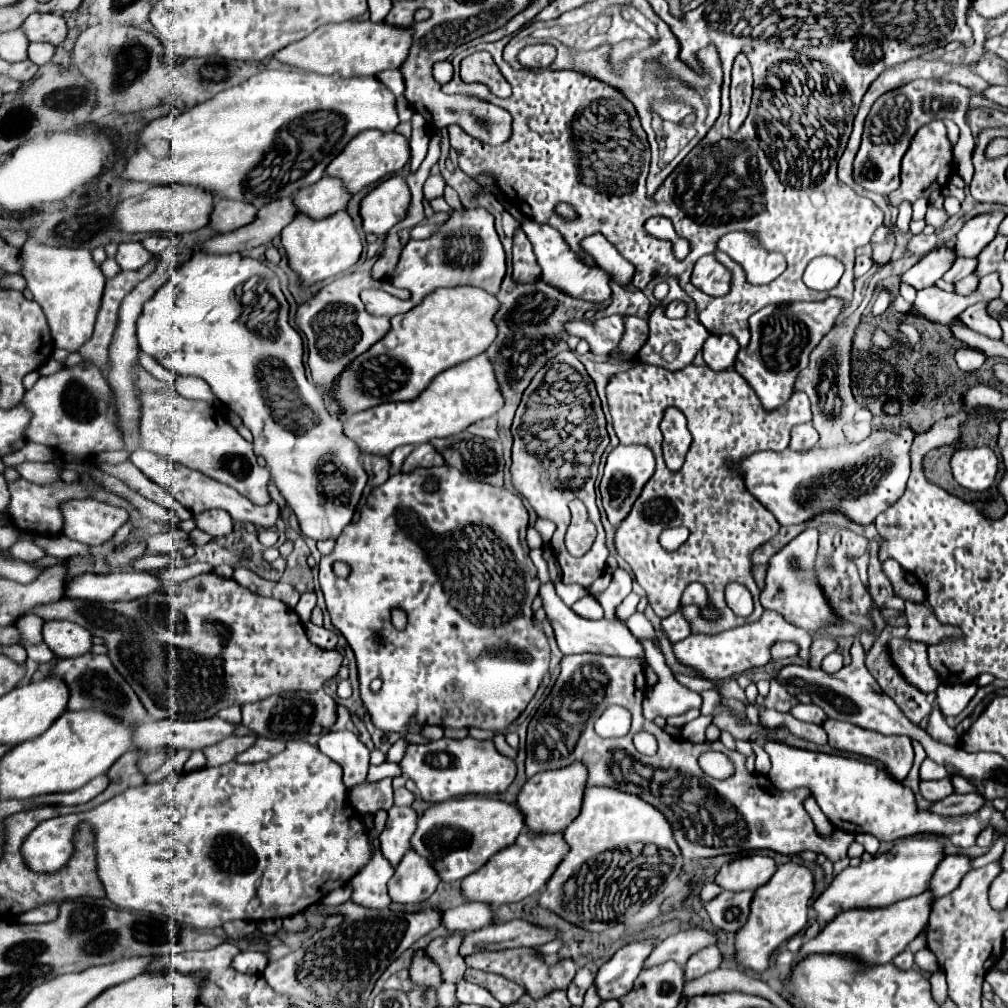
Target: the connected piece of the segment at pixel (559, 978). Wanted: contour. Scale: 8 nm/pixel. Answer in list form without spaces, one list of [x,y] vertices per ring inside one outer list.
[[[518,948],[518,950],[502,950],[502,952],[476,952],[466,958],[466,964],[468,964],[468,968],[478,968],[484,972],[494,972],[494,974],[506,976],[508,980],[522,986],[534,1000],[542,1000],[546,994],[552,994],[554,990],[566,990],[576,974],[576,964],[572,960],[562,960],[554,966],[548,966],[540,960],[540,956],[536,954],[534,948]]]

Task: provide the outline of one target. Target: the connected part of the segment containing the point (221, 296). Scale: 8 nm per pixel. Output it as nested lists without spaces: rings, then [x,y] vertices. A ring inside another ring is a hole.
[[[196,254],[196,256],[192,256],[190,262],[186,262],[178,272],[174,272],[172,278],[144,304],[144,310],[142,310],[142,314],[140,314],[140,318],[138,318],[138,344],[140,344],[140,350],[142,350],[144,354],[150,354],[152,358],[156,358],[156,362],[164,364],[168,370],[172,370],[172,372],[176,372],[176,374],[182,374],[182,376],[200,376],[202,380],[206,380],[208,386],[212,388],[214,396],[216,396],[218,400],[222,400],[230,410],[234,410],[236,414],[242,416],[244,426],[248,426],[250,432],[252,432],[252,436],[254,436],[254,454],[258,454],[258,456],[262,456],[262,458],[266,460],[266,466],[270,468],[270,474],[274,476],[274,482],[276,482],[278,490],[280,490],[282,496],[286,498],[288,506],[292,508],[292,512],[296,514],[296,518],[298,518],[298,522],[300,522],[302,532],[304,532],[308,538],[314,538],[314,540],[336,540],[336,538],[340,536],[340,532],[344,530],[344,526],[346,526],[346,524],[352,520],[352,516],[354,516],[354,510],[356,510],[356,506],[358,506],[358,500],[360,500],[360,496],[362,496],[362,490],[364,490],[364,486],[366,486],[368,476],[366,476],[366,472],[364,472],[364,468],[362,468],[362,462],[358,460],[358,458],[360,458],[360,450],[354,446],[354,442],[350,442],[350,440],[342,434],[342,424],[340,424],[340,420],[336,420],[336,418],[326,410],[326,406],[324,406],[324,402],[322,402],[322,398],[320,398],[316,386],[310,384],[310,382],[306,380],[304,366],[302,366],[302,354],[304,354],[304,350],[302,350],[302,338],[300,338],[300,334],[288,324],[288,302],[286,302],[284,294],[280,292],[276,274],[274,274],[268,266],[264,266],[260,260],[254,260],[254,258],[248,258],[248,256],[240,256],[240,254],[228,254],[228,256],[218,256],[218,254],[208,254],[208,256],[206,256],[206,254]],[[264,282],[270,282],[270,292],[272,292],[272,294],[266,290]],[[252,306],[254,306],[254,320],[272,320],[272,316],[274,316],[274,322],[272,322],[272,338],[264,338],[264,336],[252,332],[250,328],[246,328],[246,324],[244,324],[244,320],[248,320],[246,310],[252,308]],[[326,464],[334,464],[334,466],[338,466],[338,468],[334,468],[332,472],[322,472]],[[340,478],[346,480],[346,486],[340,486],[340,484],[338,484]]]

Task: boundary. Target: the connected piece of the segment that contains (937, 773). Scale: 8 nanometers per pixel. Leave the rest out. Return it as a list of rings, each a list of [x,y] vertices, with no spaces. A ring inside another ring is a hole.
[[[926,758],[920,766],[920,778],[922,780],[940,780],[940,778],[946,778],[948,772],[944,766],[938,766],[936,762],[932,762],[930,758]]]

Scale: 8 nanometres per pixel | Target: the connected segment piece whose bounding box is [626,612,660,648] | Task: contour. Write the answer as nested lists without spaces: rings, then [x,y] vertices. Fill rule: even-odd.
[[[632,614],[628,620],[626,620],[626,626],[630,628],[630,632],[636,636],[636,638],[642,638],[642,640],[652,640],[656,644],[656,648],[660,648],[660,642],[658,642],[658,636],[652,628],[652,624],[644,618],[644,614]]]

